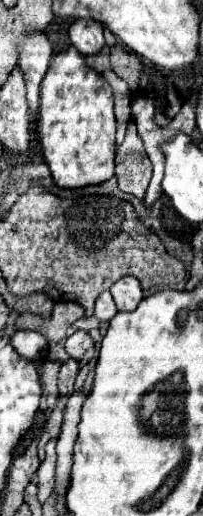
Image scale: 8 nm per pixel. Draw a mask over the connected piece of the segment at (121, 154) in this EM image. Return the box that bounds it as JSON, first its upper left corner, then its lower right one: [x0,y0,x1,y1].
[115,121,153,199]

